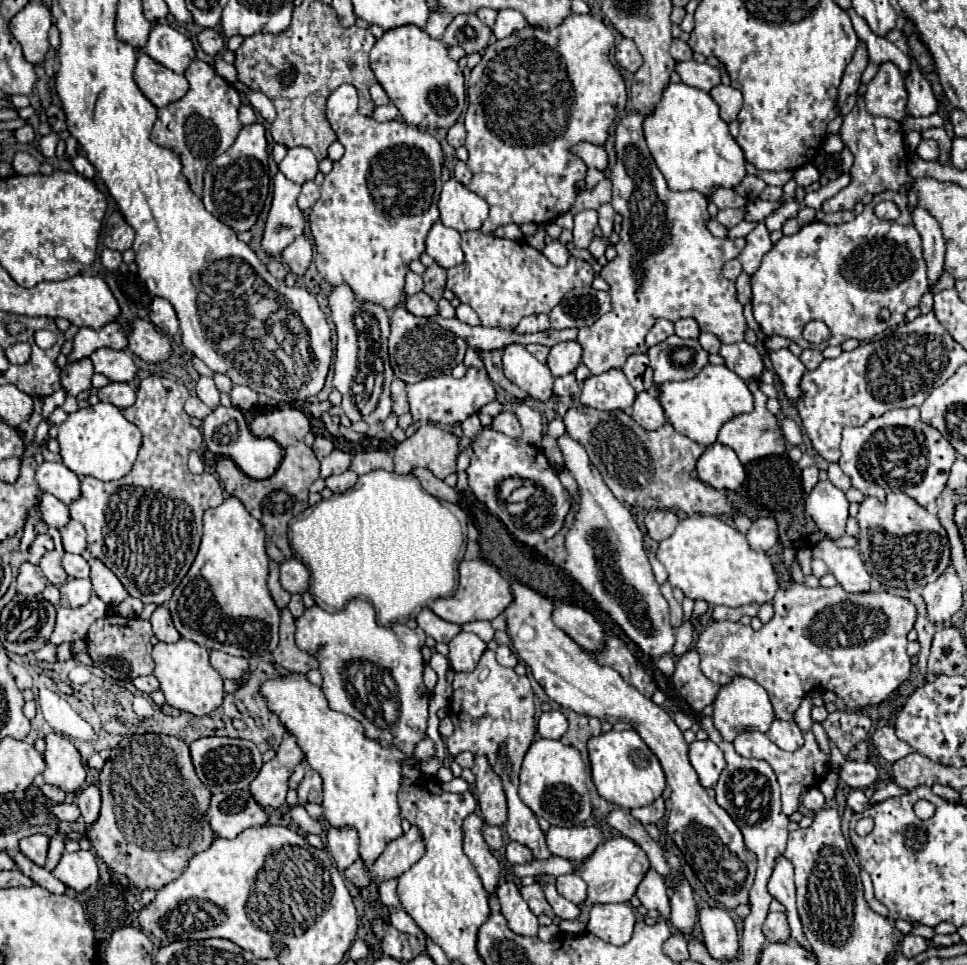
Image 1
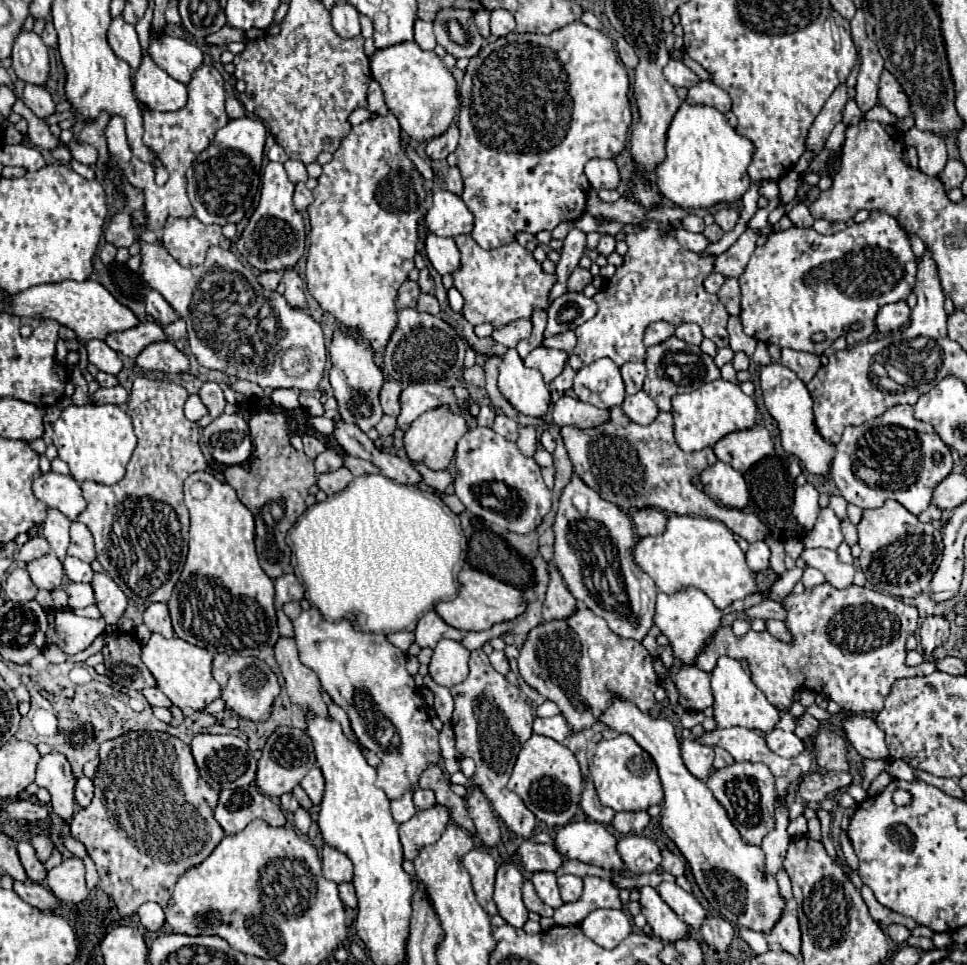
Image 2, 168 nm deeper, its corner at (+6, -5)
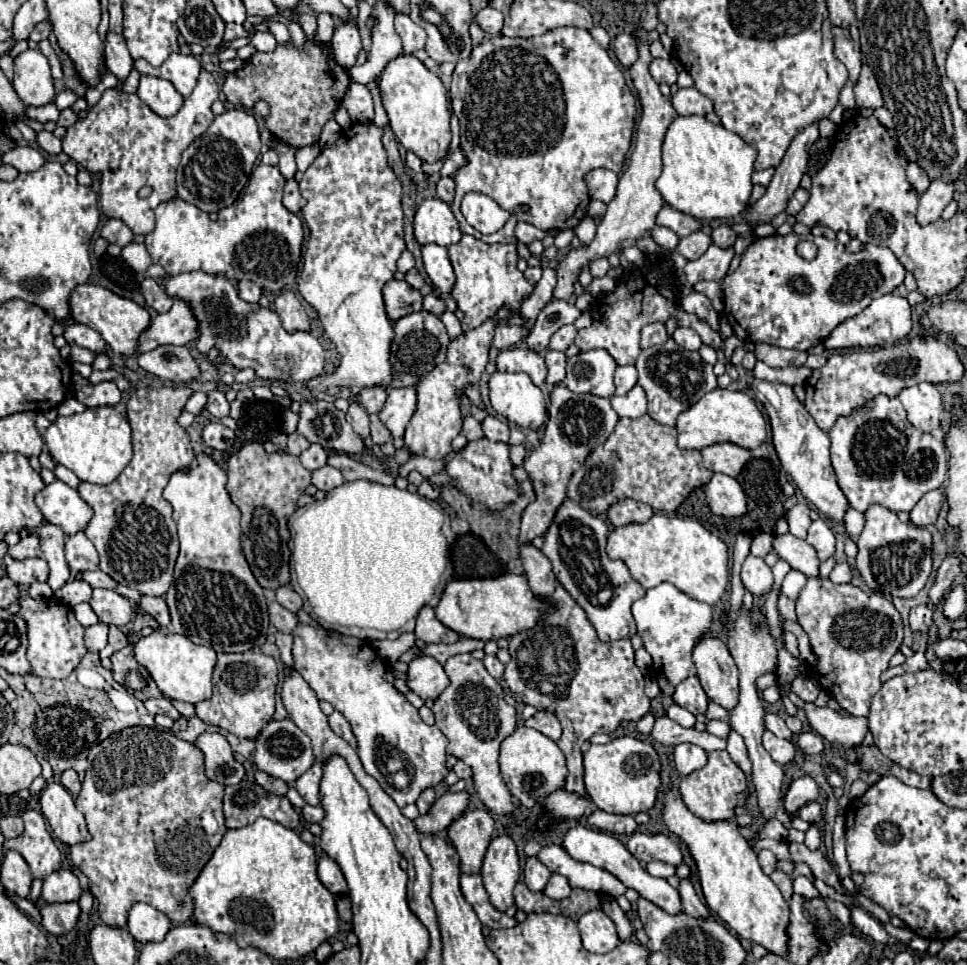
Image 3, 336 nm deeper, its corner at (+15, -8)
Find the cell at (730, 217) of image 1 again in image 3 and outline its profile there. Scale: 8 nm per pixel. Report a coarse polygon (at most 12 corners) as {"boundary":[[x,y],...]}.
{"boundary":[[695,231],[681,239],[677,253],[697,259],[709,249],[713,239]]}

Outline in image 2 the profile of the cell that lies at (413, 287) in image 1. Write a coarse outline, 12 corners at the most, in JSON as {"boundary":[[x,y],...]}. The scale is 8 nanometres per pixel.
{"boundary":[[412,280],[400,286],[396,308],[416,308],[420,296]]}

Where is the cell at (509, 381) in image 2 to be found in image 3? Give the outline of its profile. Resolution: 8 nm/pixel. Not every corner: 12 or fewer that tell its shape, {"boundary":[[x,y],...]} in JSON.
{"boundary":[[495,371],[489,399],[519,427],[547,417],[541,389],[525,373]]}

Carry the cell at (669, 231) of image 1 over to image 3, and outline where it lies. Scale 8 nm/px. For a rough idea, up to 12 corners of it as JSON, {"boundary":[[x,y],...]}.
{"boundary":[[665,257],[597,299],[593,323],[577,331],[579,351],[605,349],[635,365],[641,327],[691,327],[725,351],[721,335],[685,313]]}

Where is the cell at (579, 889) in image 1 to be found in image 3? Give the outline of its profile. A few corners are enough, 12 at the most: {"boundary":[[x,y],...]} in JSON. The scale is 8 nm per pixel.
{"boundary":[[553,873],[543,893],[565,899],[571,893],[567,877]]}

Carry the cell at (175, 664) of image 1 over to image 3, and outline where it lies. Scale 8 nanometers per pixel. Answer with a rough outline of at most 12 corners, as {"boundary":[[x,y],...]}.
{"boundary":[[153,631],[135,659],[165,697],[211,697],[213,649]]}

